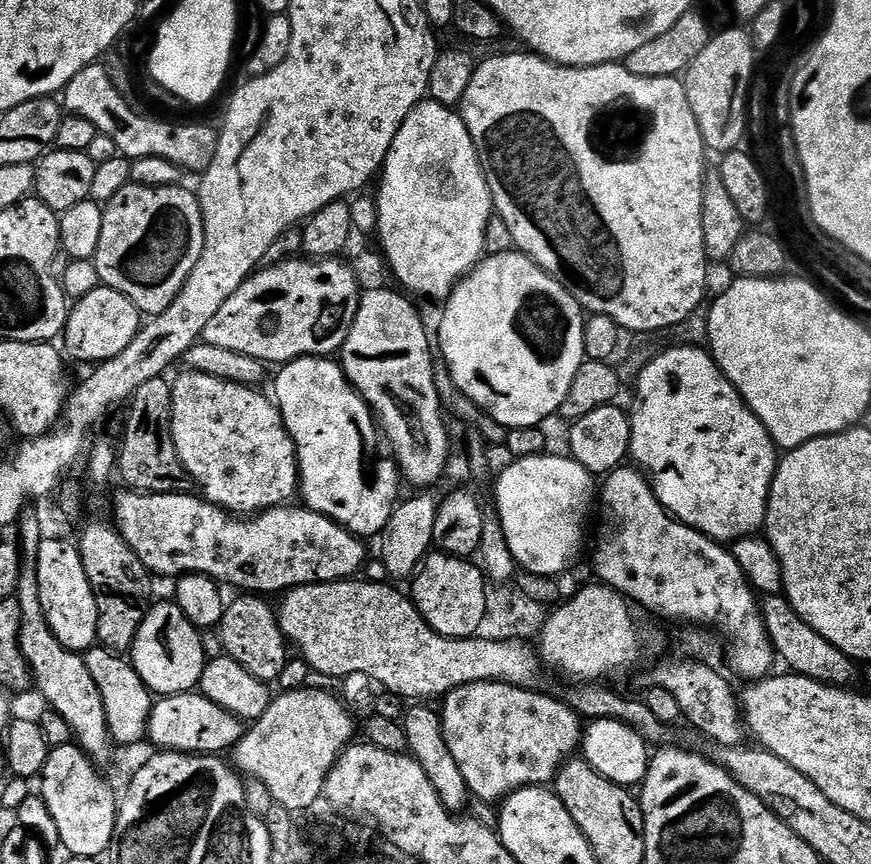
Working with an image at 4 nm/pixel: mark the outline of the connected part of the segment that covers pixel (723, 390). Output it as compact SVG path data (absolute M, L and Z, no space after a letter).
M669 346L662 354L658 354L649 364L642 369L640 375L634 381L636 387L636 401L630 407L630 460L648 477L648 484L654 490L658 502L676 517L680 523L698 530L702 535L709 536L711 540L721 542L735 542L744 536L755 536L763 529L764 519L768 513L768 495L770 486L774 482L774 474L778 463L778 445L772 435L766 430L766 426L752 412L748 404L740 396L740 391L724 376L724 371L716 365L716 359L711 351L700 348L675 348Z

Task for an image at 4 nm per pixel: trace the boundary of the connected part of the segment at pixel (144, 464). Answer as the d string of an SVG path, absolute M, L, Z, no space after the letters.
M164 376L150 378L127 405L124 441L118 444L118 476L137 492L183 492L193 487L192 476L182 466L172 441L172 384Z

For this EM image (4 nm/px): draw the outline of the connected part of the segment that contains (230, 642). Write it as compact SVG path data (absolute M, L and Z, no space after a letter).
M240 594L237 600L227 601L224 617L218 629L220 644L226 655L238 662L254 678L265 682L279 681L282 670L290 659L290 645L284 639L275 611L268 609L267 599L256 594Z

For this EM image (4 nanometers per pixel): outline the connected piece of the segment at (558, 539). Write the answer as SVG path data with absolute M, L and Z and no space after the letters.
M541 454L513 459L509 468L500 472L496 480L496 503L494 509L500 516L506 542L512 551L513 558L523 571L534 575L559 577L572 564L572 559L580 552L584 544L584 531L588 528L588 511L594 508L594 477L587 472L571 455L548 456Z

